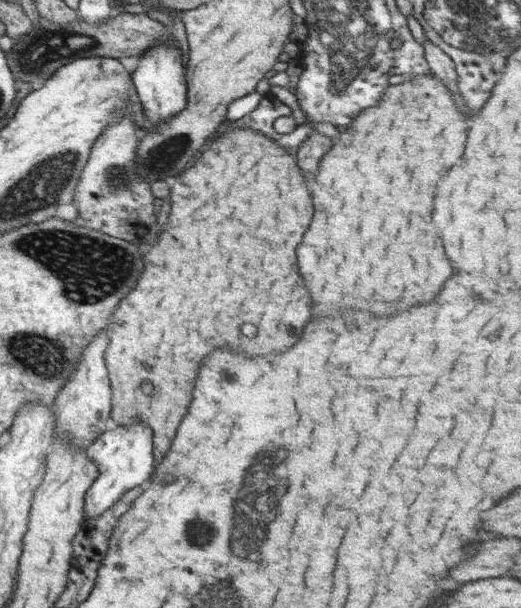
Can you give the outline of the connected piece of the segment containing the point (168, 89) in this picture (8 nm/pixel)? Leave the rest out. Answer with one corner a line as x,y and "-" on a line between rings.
161,43
139,57
137,69
131,74
134,97
139,98
149,122
160,125
185,108
188,101
186,68
179,45

